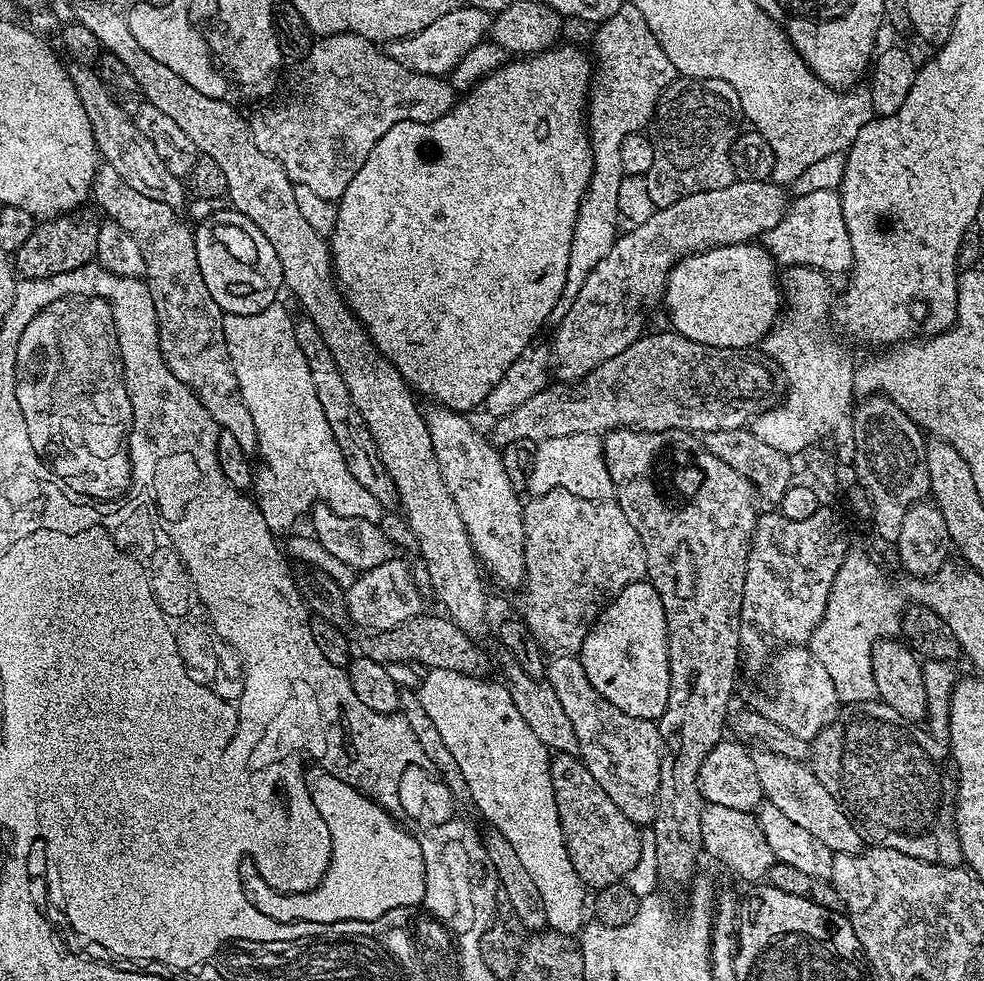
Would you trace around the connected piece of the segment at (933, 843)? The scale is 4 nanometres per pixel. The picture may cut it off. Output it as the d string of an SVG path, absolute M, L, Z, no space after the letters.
M879 698L849 707L839 718L831 720L811 741L810 767L818 782L830 790L840 807L852 817L869 845L898 850L910 858L931 864L951 868L964 864L962 846L956 833L955 764L946 763L945 745L935 740L931 732L902 718L898 710L886 706Z

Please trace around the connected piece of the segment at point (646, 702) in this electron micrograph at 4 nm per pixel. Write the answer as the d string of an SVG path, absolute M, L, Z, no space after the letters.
M647 579L626 585L625 588L602 609L599 618L593 622L592 629L586 634L586 642L582 642L578 659L582 670L586 670L586 678L590 678L590 686L594 686L594 690L598 690L598 694L602 694L602 698L606 698L606 702L618 706L618 710L622 710L622 714L630 714L630 718L659 721L660 716L666 710L666 698L670 698L670 662L668 661L666 610L662 610L662 598L658 598L658 590L654 590L654 586L649 584Z

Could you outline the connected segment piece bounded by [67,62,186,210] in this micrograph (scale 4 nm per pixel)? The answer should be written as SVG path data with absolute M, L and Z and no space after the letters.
M75 62L69 63L67 70L74 82L74 90L78 90L78 98L82 98L86 116L90 118L94 142L103 163L114 166L114 171L133 190L138 190L138 194L146 194L146 198L154 198L171 208L183 209L186 204L185 181L166 170L166 162L158 158L154 145L146 138L146 134L142 134L142 130L138 130L135 119L129 113L128 116L124 113L127 112L125 105L119 104L108 93L100 80L99 71L95 67Z

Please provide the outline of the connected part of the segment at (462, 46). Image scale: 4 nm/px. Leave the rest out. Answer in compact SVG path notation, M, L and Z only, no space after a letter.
M457 6L442 14L442 18L434 18L430 26L418 30L413 36L391 41L386 51L399 64L406 66L412 72L444 78L452 73L454 66L458 66L458 62L462 62L462 54L466 54L474 46L485 43L492 22L493 17L489 13L477 8Z

